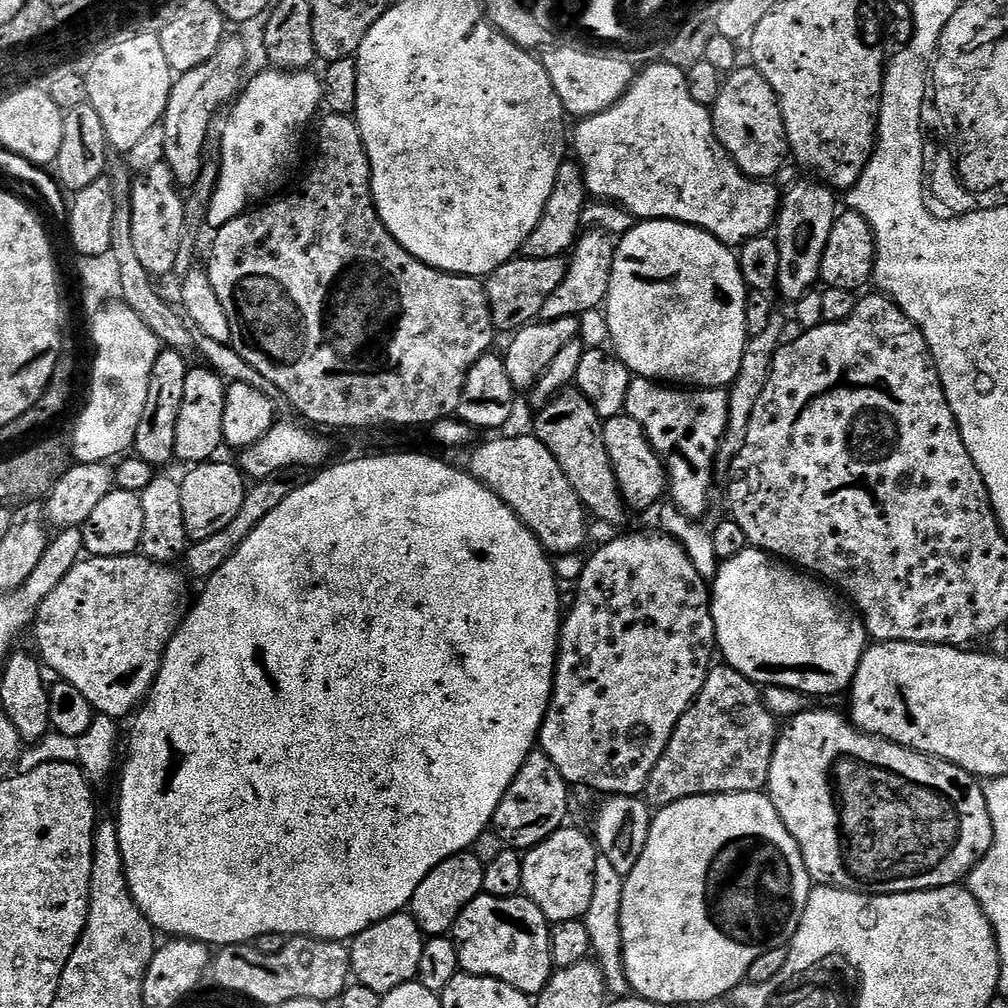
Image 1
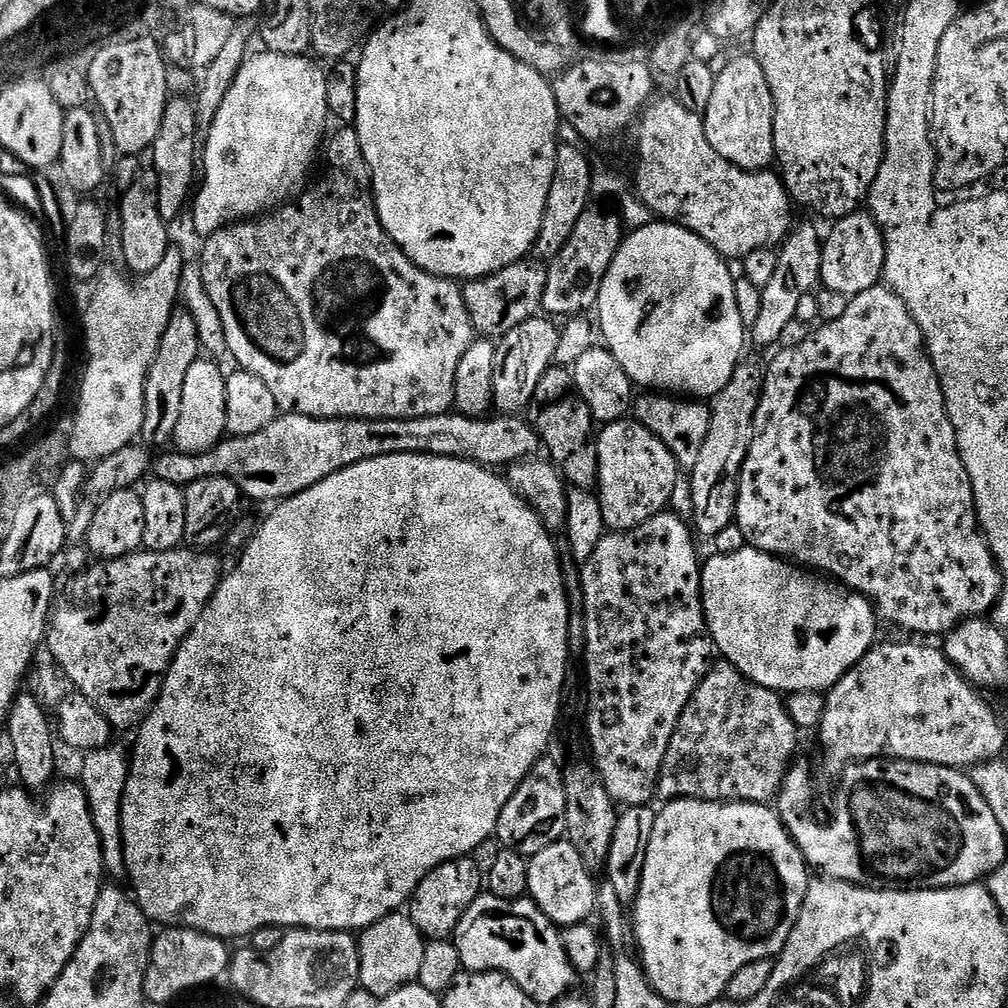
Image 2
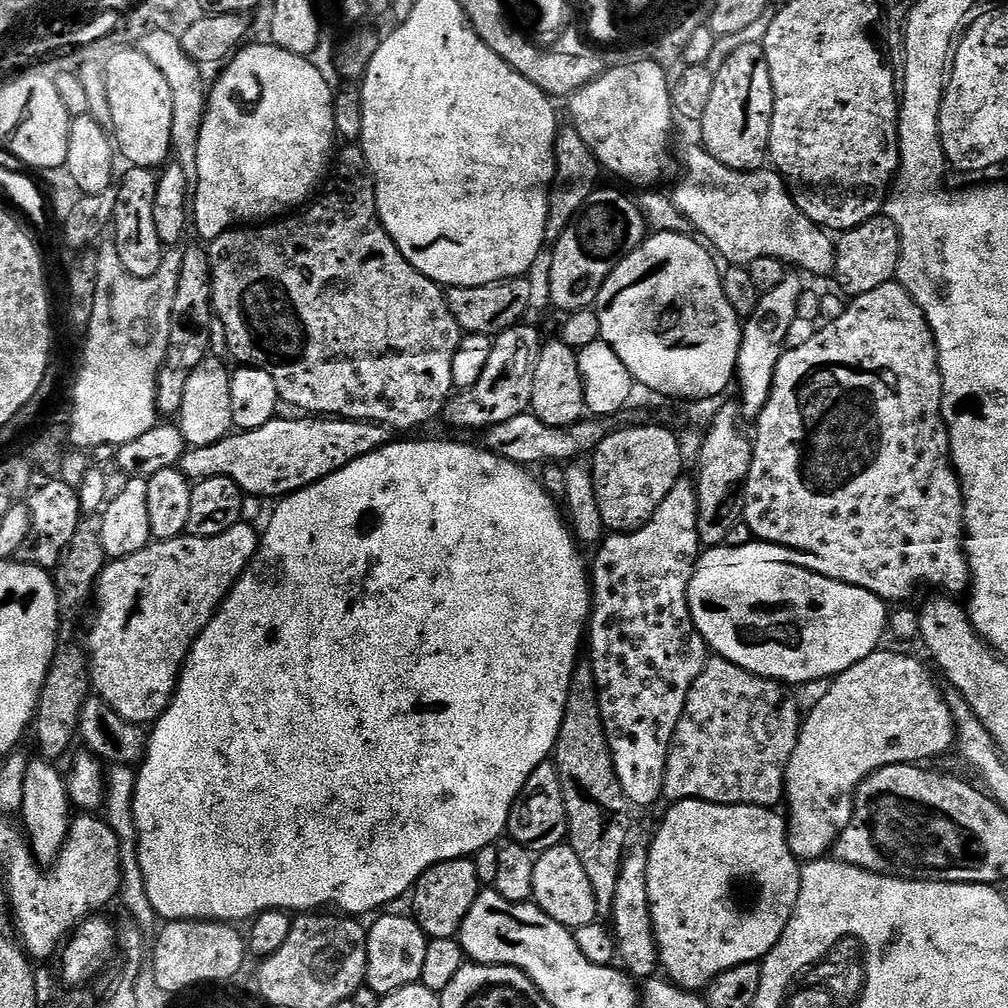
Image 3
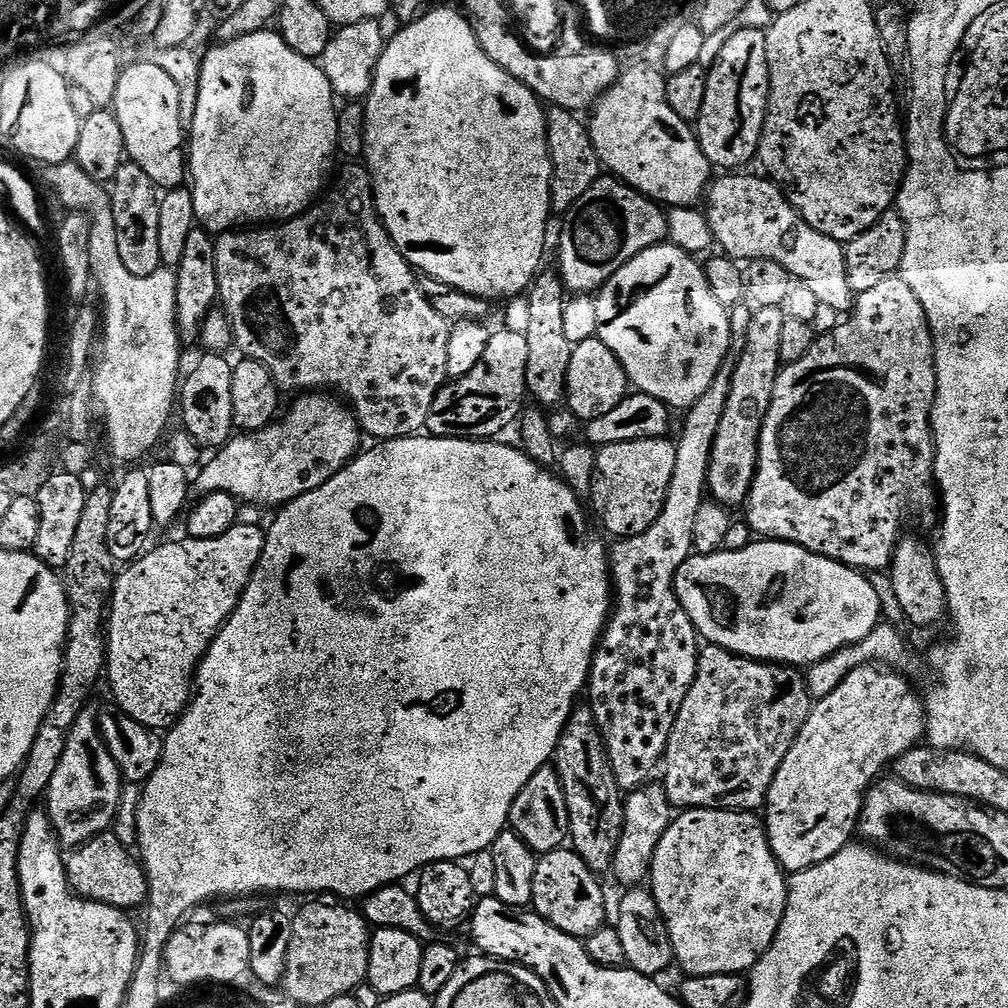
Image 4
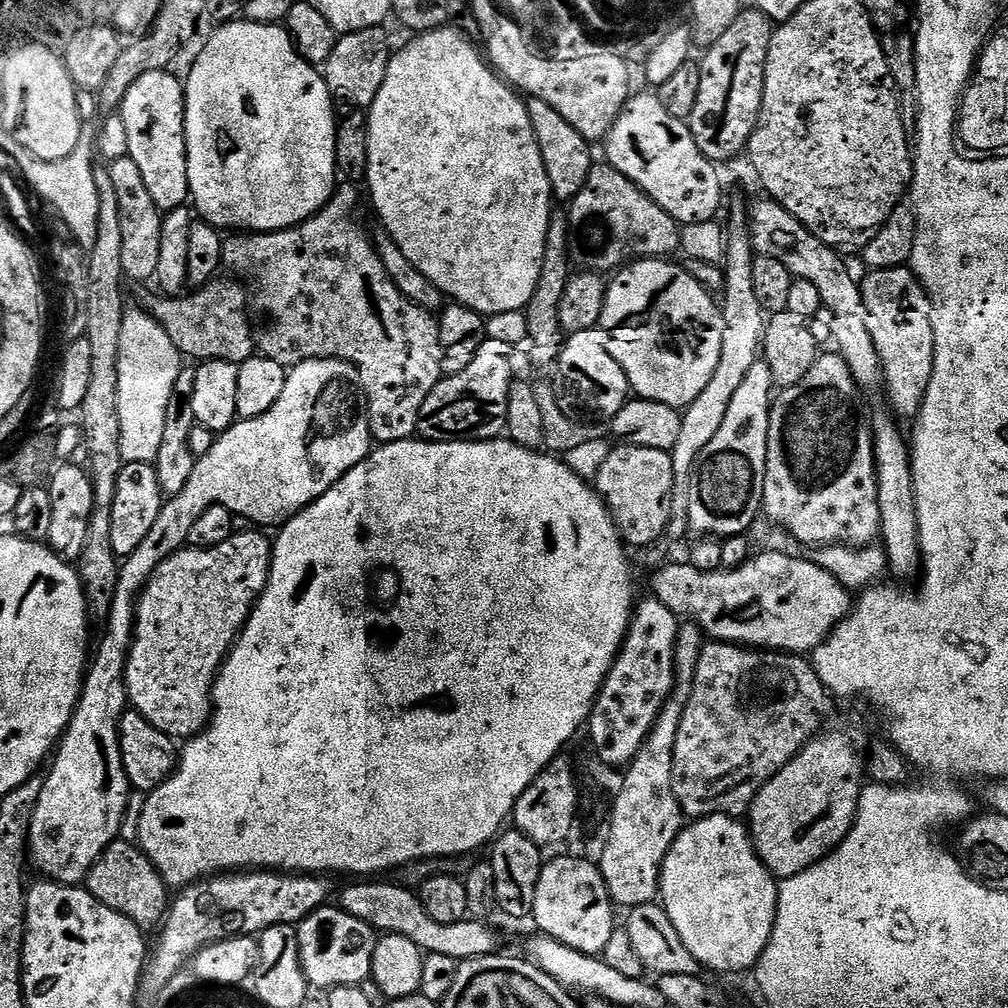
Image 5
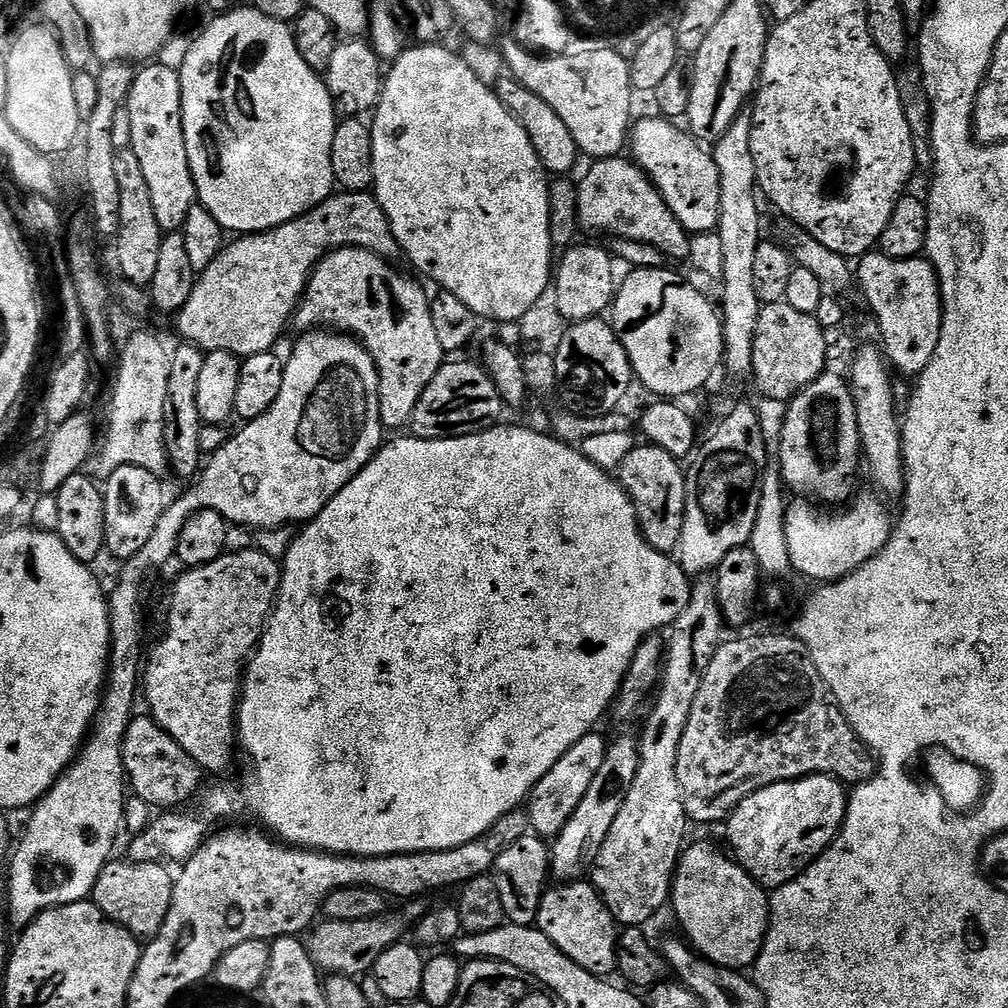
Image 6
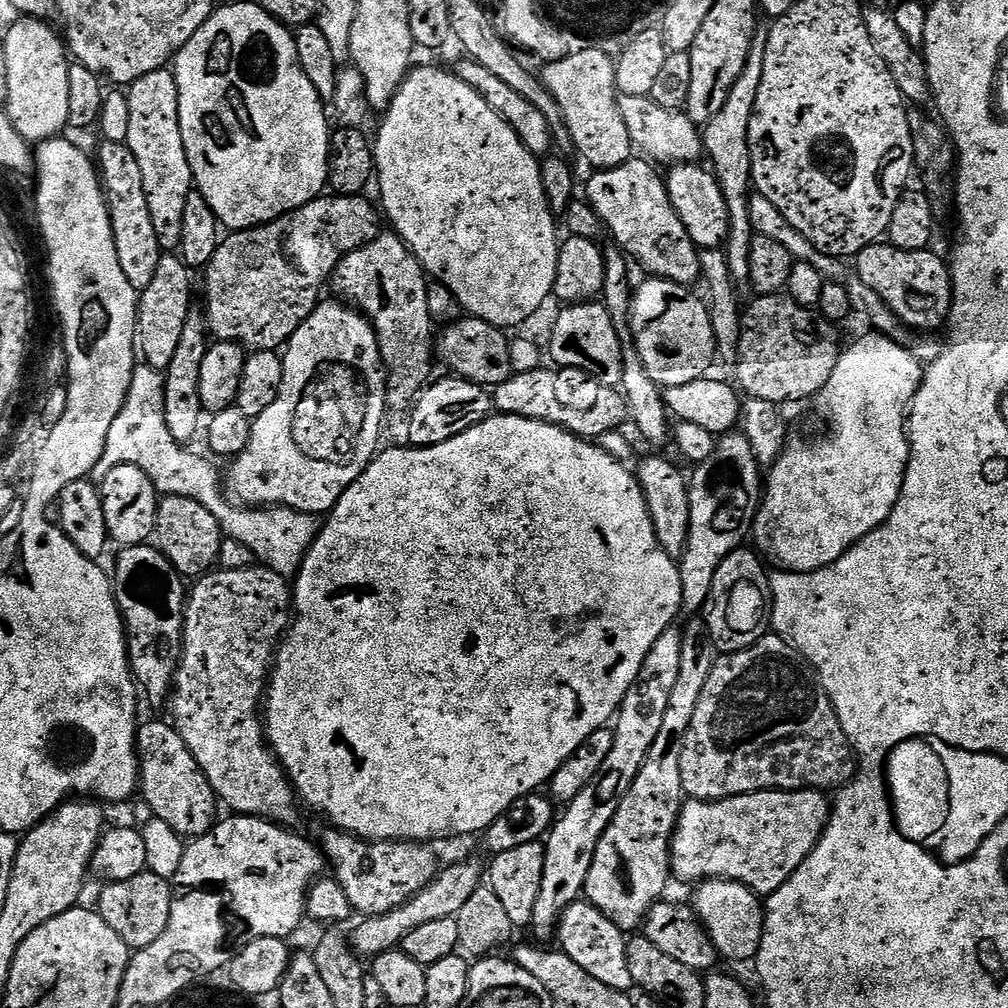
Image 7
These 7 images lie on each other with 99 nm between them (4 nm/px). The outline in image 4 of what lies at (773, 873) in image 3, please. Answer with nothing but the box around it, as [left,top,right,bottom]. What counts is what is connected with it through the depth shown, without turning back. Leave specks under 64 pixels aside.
[650,808,788,976]

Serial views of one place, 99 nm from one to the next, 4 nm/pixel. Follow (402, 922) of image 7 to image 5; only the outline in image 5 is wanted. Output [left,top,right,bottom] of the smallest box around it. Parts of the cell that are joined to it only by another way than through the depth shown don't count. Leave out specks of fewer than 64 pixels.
[296,906,378,989]

